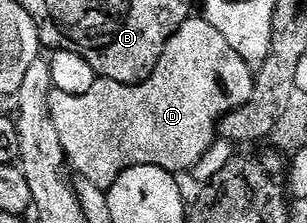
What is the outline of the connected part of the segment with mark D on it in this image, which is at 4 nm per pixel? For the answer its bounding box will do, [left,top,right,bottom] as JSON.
[49,18,254,190]

